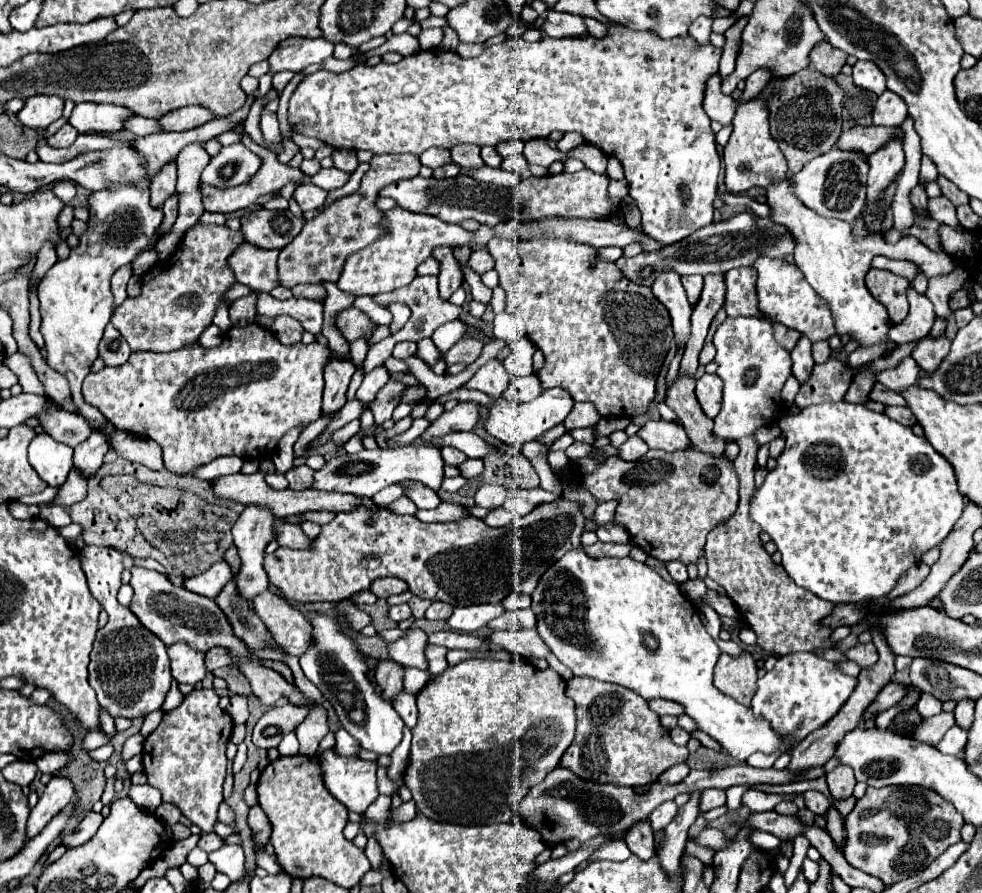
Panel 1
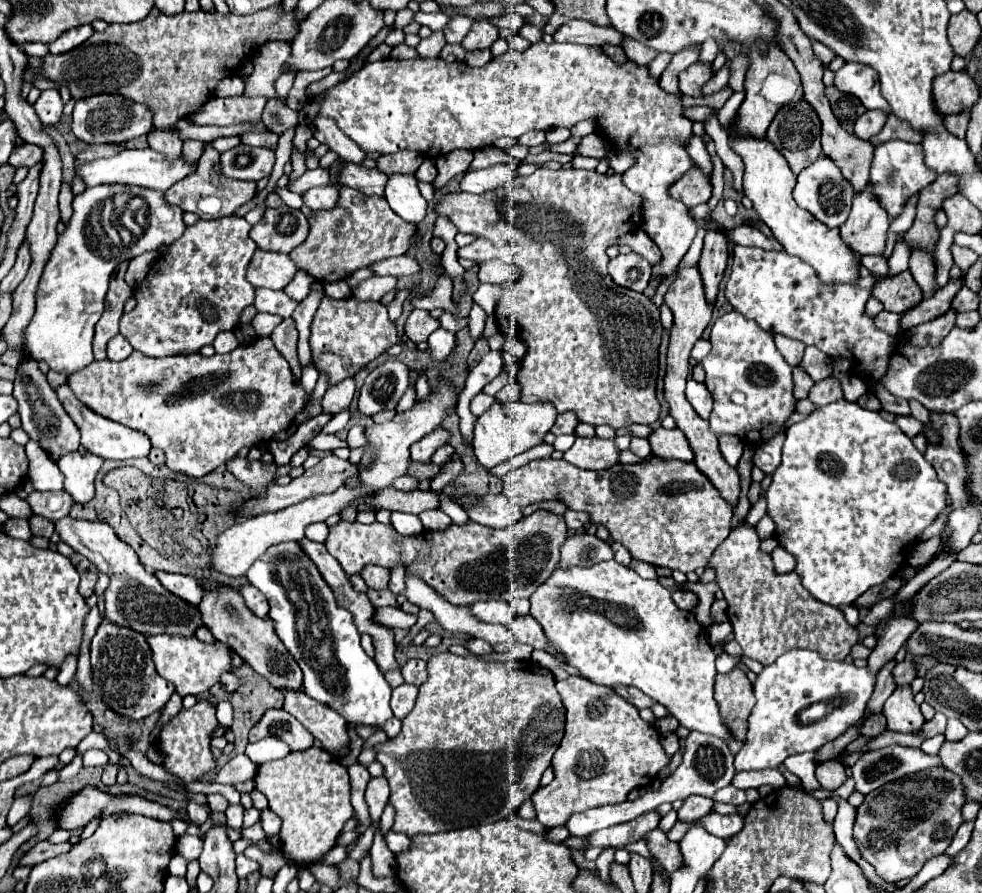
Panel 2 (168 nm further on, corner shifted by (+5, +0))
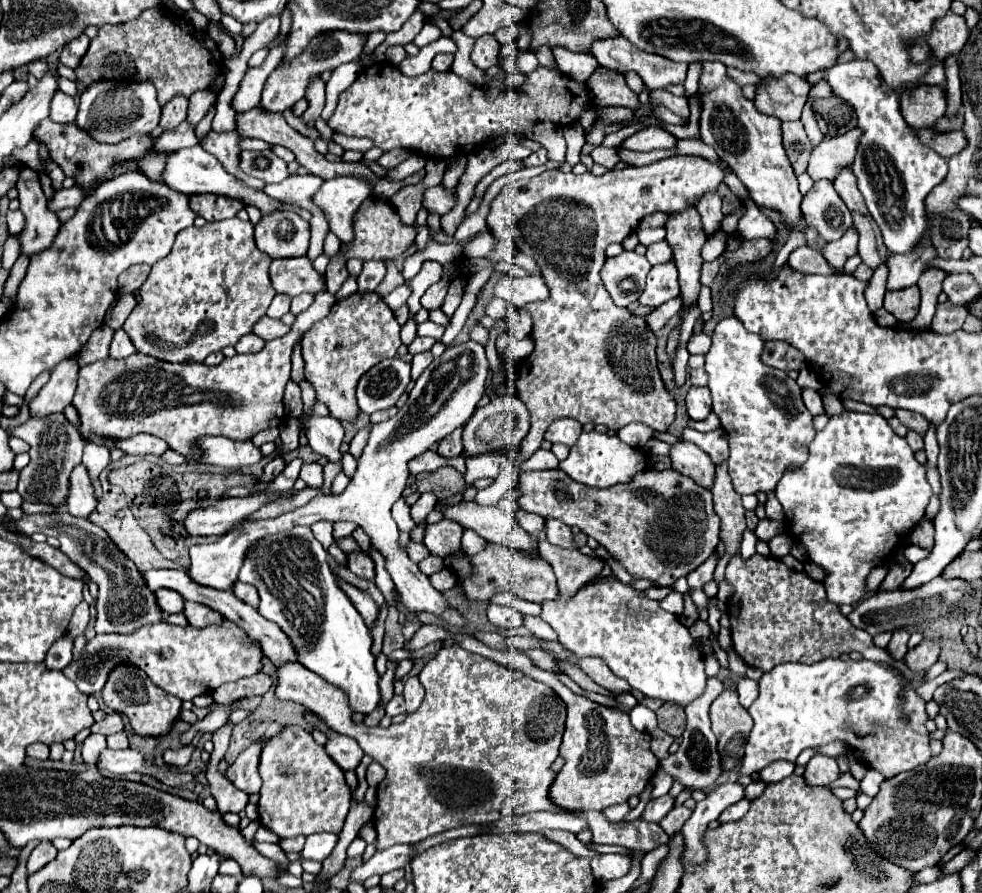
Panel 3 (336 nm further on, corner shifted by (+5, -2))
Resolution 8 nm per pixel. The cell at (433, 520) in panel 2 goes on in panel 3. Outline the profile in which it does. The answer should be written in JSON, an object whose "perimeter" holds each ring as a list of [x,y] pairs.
{"perimeter":[[[444,519],[434,525],[426,525],[422,543],[430,549],[436,557],[448,557],[460,549],[462,527],[450,519]]]}

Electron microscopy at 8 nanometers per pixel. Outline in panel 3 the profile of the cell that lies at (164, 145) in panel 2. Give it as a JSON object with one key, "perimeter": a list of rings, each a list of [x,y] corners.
{"perimeter":[[[174,95],[174,99],[170,99],[166,107],[162,107],[160,127],[164,127],[166,131],[178,127],[186,119],[186,111],[188,111],[188,99],[184,95]]]}

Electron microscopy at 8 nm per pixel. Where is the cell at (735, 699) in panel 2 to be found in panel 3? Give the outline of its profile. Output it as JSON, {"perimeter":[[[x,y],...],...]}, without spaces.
{"perimeter":[[[724,681],[724,693],[710,705],[712,731],[718,737],[718,753],[722,771],[732,771],[744,755],[744,745],[752,729],[748,711],[738,703],[736,683]]]}

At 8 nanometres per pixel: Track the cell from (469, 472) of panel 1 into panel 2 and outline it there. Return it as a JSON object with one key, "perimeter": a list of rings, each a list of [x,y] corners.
{"perimeter":[[[454,459],[454,461],[448,461],[442,469],[440,469],[440,473],[432,479],[432,485],[430,485],[430,489],[432,491],[442,491],[450,481],[454,481],[454,477],[458,477],[458,473],[462,473],[462,469],[464,469],[464,465],[462,465],[462,461],[460,459]]]}

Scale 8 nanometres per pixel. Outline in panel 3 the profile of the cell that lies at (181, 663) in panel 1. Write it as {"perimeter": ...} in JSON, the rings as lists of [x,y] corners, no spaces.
{"perimeter":[[[230,619],[204,629],[196,629],[192,625],[180,627],[162,621],[148,623],[146,627],[140,627],[128,635],[96,635],[86,643],[82,655],[66,665],[66,677],[72,679],[80,691],[92,695],[102,691],[110,671],[118,663],[126,663],[146,671],[152,683],[166,693],[182,701],[192,701],[196,695],[212,693],[222,683],[258,673],[262,669],[262,657],[260,643],[250,639],[250,635],[246,635],[246,631],[242,631],[242,627]]]}

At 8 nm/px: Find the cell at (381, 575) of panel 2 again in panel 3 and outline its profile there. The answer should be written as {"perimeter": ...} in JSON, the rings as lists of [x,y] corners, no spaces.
{"perimeter":[[[354,551],[354,553],[346,555],[346,567],[348,567],[352,573],[356,573],[358,577],[374,579],[374,561],[372,561],[368,555],[364,555],[364,553]]]}

